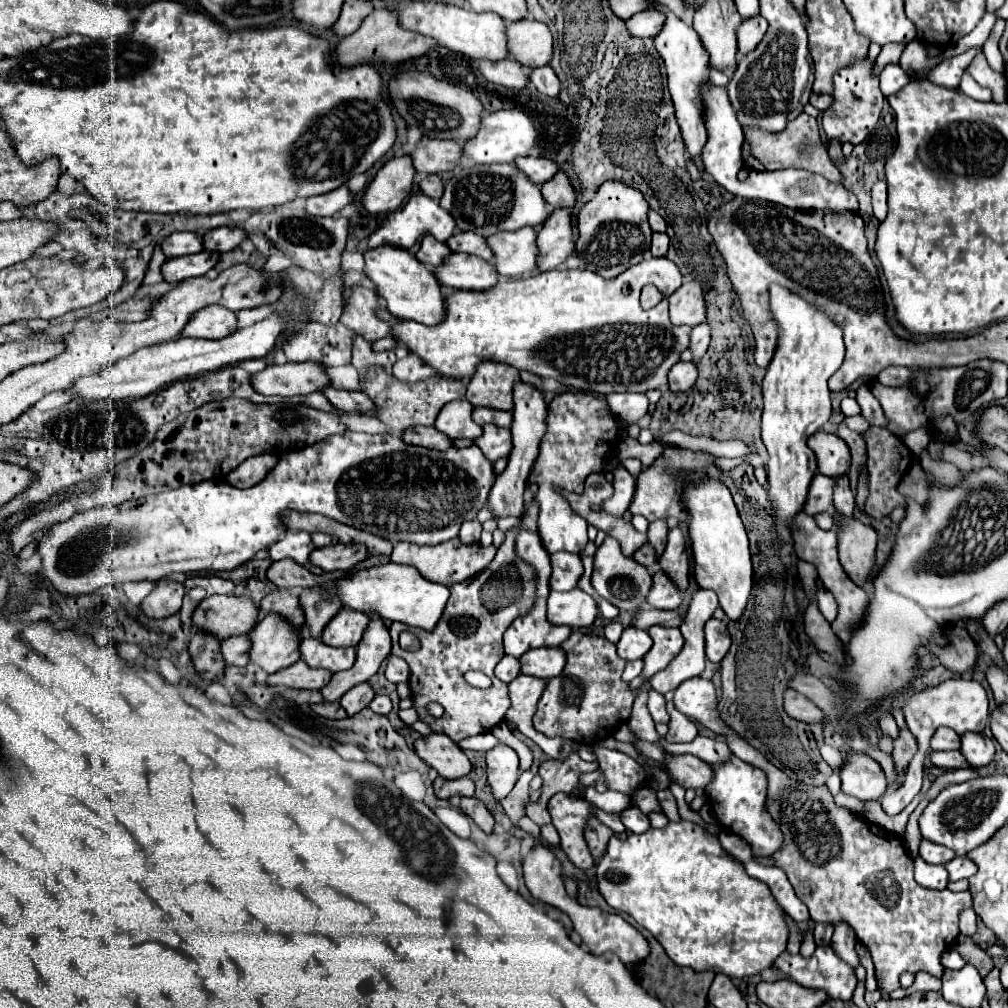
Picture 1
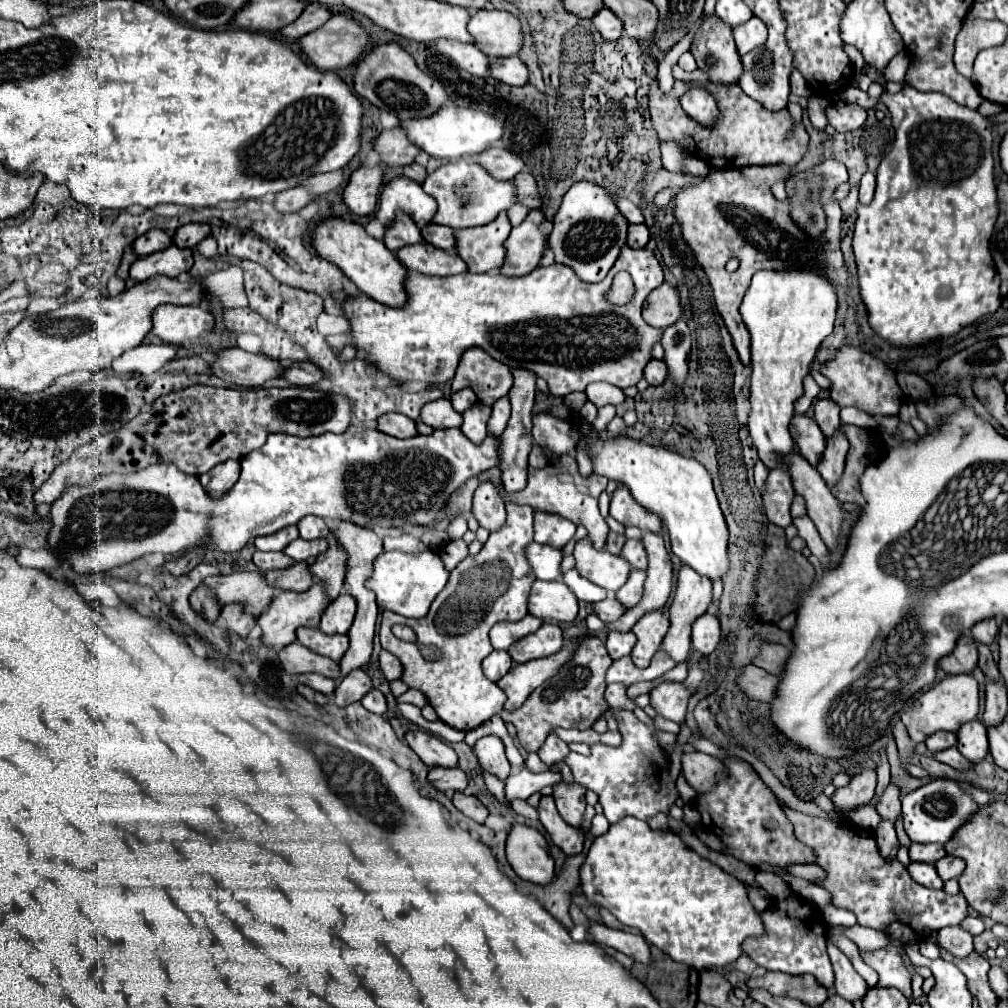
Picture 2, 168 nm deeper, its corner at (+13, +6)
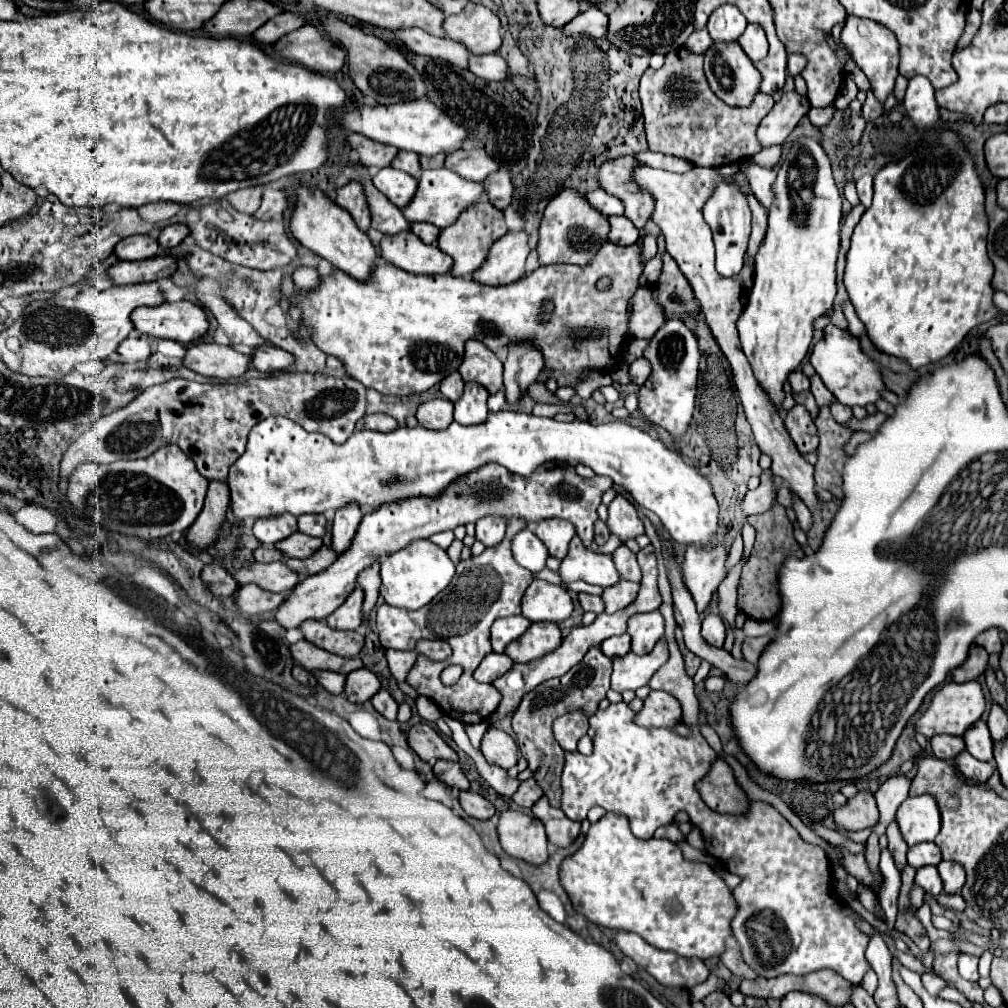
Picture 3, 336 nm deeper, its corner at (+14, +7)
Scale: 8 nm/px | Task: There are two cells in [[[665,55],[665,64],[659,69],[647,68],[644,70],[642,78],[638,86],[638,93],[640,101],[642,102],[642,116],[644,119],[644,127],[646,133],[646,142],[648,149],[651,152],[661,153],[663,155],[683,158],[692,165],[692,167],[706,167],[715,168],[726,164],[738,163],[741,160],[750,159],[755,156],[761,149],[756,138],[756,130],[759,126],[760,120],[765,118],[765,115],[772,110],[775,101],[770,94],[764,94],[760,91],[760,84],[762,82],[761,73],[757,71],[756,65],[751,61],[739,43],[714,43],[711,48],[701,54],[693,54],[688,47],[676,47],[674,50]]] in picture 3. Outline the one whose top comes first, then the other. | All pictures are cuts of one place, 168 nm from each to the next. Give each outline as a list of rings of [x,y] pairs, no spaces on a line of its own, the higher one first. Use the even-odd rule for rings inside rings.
[[[739,43],[712,44],[711,48],[704,52],[704,71],[713,93],[728,106],[752,106],[753,100],[760,92],[761,73]]]
[[[676,47],[665,55],[665,64],[659,69],[644,70],[638,86],[642,102],[642,116],[646,133],[646,142],[651,152],[683,158],[692,167],[715,168],[726,164],[738,163],[750,159],[761,149],[756,138],[760,120],[772,110],[775,101],[770,94],[758,92],[752,106],[732,107],[717,98],[713,93],[704,71],[704,53],[693,54],[688,47]]]

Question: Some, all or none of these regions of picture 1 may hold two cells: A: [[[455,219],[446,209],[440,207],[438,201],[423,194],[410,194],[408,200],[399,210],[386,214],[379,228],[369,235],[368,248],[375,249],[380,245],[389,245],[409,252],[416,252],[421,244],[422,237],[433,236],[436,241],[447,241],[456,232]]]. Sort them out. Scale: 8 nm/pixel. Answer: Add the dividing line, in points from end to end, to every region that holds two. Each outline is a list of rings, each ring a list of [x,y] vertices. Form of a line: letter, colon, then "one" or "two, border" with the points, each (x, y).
A: one

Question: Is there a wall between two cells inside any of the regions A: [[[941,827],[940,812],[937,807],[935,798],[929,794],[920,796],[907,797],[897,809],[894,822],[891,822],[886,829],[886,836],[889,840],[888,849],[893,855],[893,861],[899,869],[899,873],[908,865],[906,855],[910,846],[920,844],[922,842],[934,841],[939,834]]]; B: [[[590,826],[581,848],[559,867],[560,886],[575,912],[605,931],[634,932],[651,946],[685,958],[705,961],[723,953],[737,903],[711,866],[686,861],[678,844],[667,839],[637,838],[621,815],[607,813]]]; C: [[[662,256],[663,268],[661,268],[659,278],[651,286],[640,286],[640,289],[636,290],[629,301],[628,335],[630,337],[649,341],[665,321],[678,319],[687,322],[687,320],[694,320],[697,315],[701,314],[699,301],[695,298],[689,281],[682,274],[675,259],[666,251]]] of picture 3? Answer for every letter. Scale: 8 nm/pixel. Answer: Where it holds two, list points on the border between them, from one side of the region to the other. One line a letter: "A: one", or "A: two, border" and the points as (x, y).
A: two, border (895, 820), (902, 839), (909, 846)
B: one
C: two, border (648, 287), (649, 294), (661, 309), (661, 313), (666, 320)

